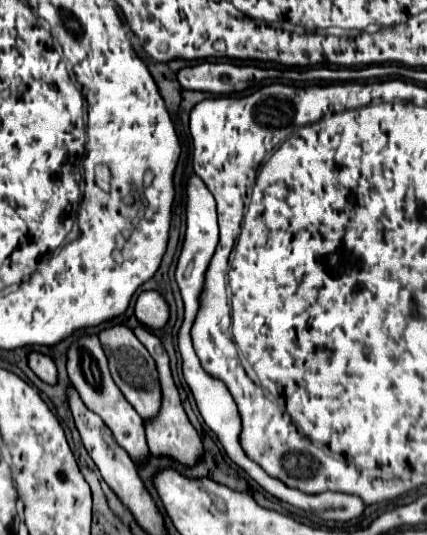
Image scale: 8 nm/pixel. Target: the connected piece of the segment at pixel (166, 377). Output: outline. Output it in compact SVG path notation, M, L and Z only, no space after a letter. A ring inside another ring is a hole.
M140 325L140 327L134 329L134 333L140 339L140 343L148 349L148 353L154 357L156 367L158 367L158 375L160 375L160 385L162 385L162 409L160 409L160 413L158 413L158 417L154 421L146 421L144 423L150 453L154 457L170 457L170 459L178 461L184 467L194 467L204 457L204 443L202 443L202 437L198 435L198 431L188 421L188 415L186 415L186 411L182 407L180 393L178 393L178 389L174 385L174 379L172 379L172 373L170 373L168 353L164 351L162 341L150 329L146 329L146 327Z

